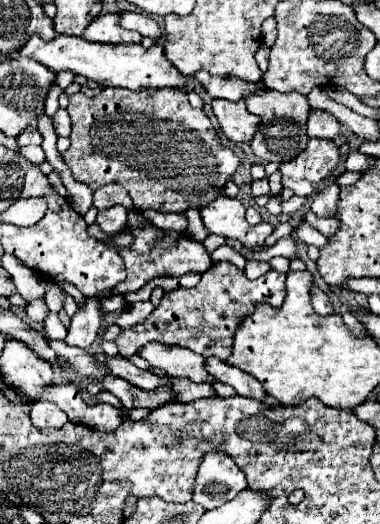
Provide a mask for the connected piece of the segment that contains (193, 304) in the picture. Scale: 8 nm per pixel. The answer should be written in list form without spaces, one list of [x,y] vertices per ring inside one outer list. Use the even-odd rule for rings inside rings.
[[[218,262],[208,272],[202,274],[202,280],[194,288],[178,288],[166,292],[156,310],[132,328],[124,328],[116,338],[120,356],[134,356],[148,342],[160,342],[170,346],[186,346],[202,356],[216,356],[226,360],[232,352],[234,332],[240,326],[240,320],[252,312],[254,302],[268,302],[274,308],[280,308],[286,296],[286,274],[266,272],[258,280],[248,280],[244,270],[238,270],[230,262]]]

